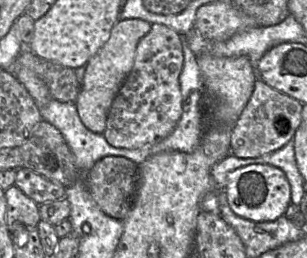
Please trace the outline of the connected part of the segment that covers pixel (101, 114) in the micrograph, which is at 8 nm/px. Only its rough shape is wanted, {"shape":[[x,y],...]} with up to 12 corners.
{"shape":[[118,20],[86,63],[75,105],[103,134],[151,24]]}

